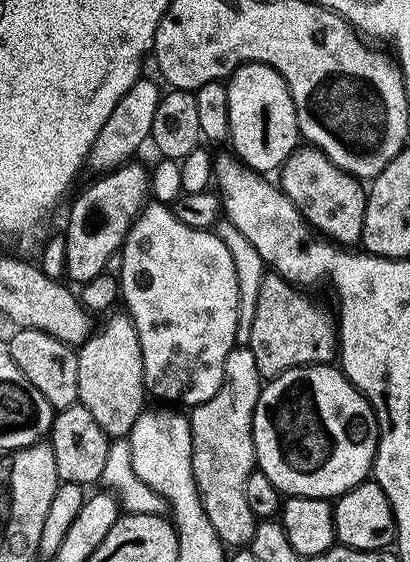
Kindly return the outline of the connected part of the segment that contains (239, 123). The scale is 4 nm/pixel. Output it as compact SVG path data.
M247 63L233 73L226 86L230 101L230 147L235 158L257 173L279 172L302 143L294 97L286 81L266 65Z

